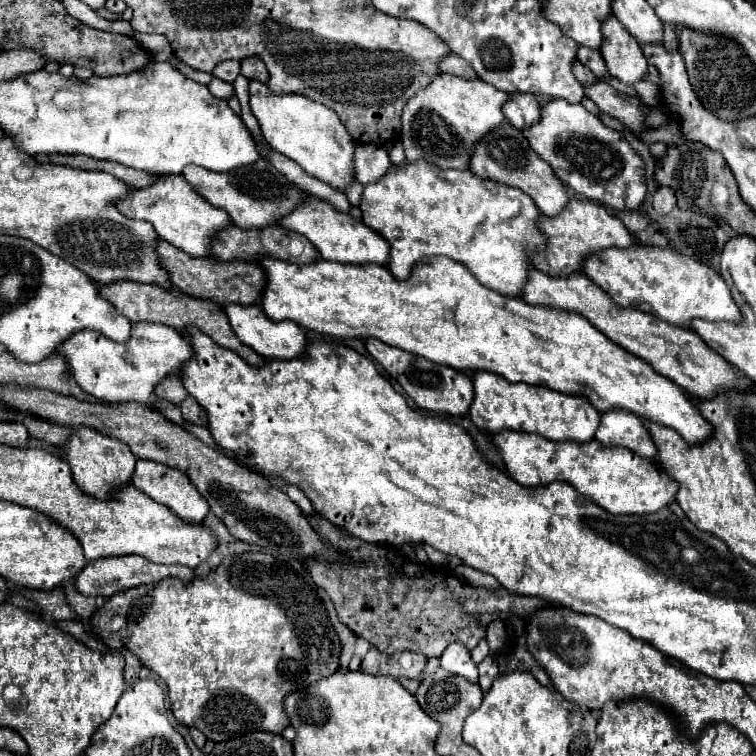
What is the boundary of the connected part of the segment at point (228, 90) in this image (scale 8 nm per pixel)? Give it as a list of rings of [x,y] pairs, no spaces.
[[[214,77],[214,79],[210,81],[208,89],[210,89],[210,93],[212,93],[214,97],[220,97],[220,99],[228,99],[228,97],[234,93],[234,87],[232,87],[230,83],[218,79],[218,77]]]

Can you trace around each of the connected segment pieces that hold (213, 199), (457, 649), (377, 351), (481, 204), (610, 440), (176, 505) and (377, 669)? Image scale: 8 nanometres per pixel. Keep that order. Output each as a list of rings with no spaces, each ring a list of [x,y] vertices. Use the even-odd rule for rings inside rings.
[[[258,159],[258,163],[252,163],[248,167],[242,167],[232,173],[222,173],[222,175],[218,175],[216,171],[206,171],[202,167],[190,165],[184,169],[182,177],[208,203],[228,211],[234,225],[240,229],[262,229],[262,227],[276,225],[284,215],[294,211],[298,205],[302,205],[310,197],[308,191],[290,183],[280,171],[274,169],[272,173],[272,165],[266,159]]]
[[[452,643],[442,655],[440,655],[440,669],[444,669],[450,675],[460,675],[470,683],[478,681],[478,669],[470,659],[470,651],[464,649],[458,643]]]
[[[366,339],[368,353],[384,367],[384,371],[394,377],[402,389],[414,399],[420,409],[446,413],[454,417],[464,417],[474,401],[474,385],[466,373],[454,371],[450,367],[438,367],[418,355],[406,355],[406,351],[398,351],[398,347],[386,347],[386,343],[378,343],[378,339]]]
[[[424,159],[392,169],[378,183],[366,185],[360,209],[362,221],[392,245],[388,269],[400,281],[410,277],[414,265],[424,257],[446,255],[454,261],[464,261],[482,285],[506,297],[520,297],[532,267],[532,255],[544,253],[548,247],[546,233],[538,225],[540,211],[524,191],[480,179],[470,171],[442,171]]]
[[[628,411],[602,413],[596,439],[606,447],[626,447],[646,459],[654,459],[658,453],[644,421]]]
[[[138,459],[134,475],[132,475],[132,483],[134,483],[136,489],[140,489],[142,493],[146,493],[150,499],[166,505],[174,515],[178,515],[180,519],[184,519],[188,523],[202,523],[206,519],[208,511],[210,511],[206,499],[202,499],[202,495],[190,483],[190,479],[186,477],[186,473],[182,473],[182,471],[178,471],[174,467],[168,467],[168,465],[156,463],[156,461]]]
[[[370,647],[366,657],[362,659],[360,669],[370,675],[390,675],[396,679],[402,679],[402,677],[418,679],[424,663],[426,663],[426,657],[420,653],[402,651],[394,655],[382,655],[376,647]]]

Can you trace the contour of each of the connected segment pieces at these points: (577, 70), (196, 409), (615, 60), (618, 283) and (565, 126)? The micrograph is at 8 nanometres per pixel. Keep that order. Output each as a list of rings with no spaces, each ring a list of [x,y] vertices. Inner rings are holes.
[[[574,61],[574,75],[580,83],[594,83],[594,79],[596,79],[596,75],[592,75],[592,71],[586,69],[580,61]]]
[[[186,397],[182,403],[180,403],[180,411],[182,411],[182,417],[194,425],[208,425],[208,415],[206,411],[198,405],[198,401],[194,401],[192,397]]]
[[[610,17],[602,25],[602,57],[606,61],[608,71],[624,85],[634,87],[638,81],[648,77],[648,63],[646,57],[636,43],[636,39],[622,27],[616,17]]]
[[[642,243],[630,249],[608,249],[590,255],[584,263],[584,271],[618,307],[640,309],[682,329],[690,329],[694,319],[742,323],[742,313],[724,279],[708,265],[700,265],[672,249],[648,247]]]
[[[554,99],[542,107],[542,119],[534,125],[524,129],[530,147],[554,169],[554,173],[578,195],[584,195],[600,205],[606,205],[614,211],[636,211],[646,197],[646,183],[644,183],[644,163],[642,157],[630,147],[626,137],[620,131],[606,127],[596,115],[588,113],[580,103],[566,103],[564,99]]]

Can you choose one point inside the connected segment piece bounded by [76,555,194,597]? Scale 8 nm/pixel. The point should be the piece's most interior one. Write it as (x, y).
(105, 577)

